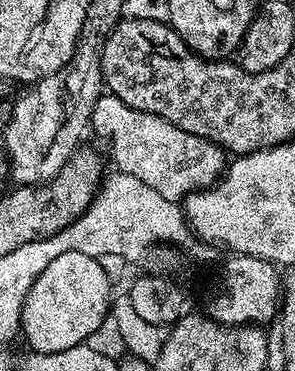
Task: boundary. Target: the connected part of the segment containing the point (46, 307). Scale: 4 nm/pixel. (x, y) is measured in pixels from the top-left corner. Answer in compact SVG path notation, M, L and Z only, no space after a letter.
M67 250L59 253L55 261L39 273L39 277L31 285L27 297L23 301L21 310L21 335L26 339L29 349L34 354L50 355L51 353L65 352L72 347L82 346L101 327L101 322L106 322L111 305L111 283L106 269L98 262L99 259L86 251Z

